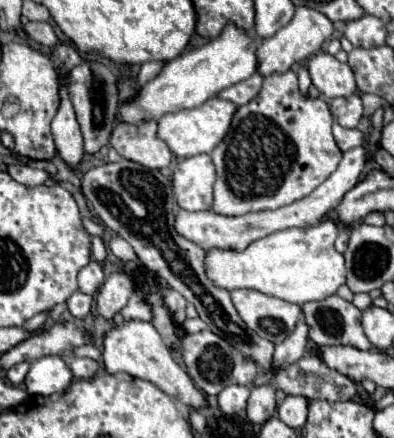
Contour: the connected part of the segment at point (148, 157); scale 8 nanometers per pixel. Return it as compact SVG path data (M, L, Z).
M145 120L141 124L117 122L111 146L123 158L145 168L167 168L173 158L169 146L157 138L157 120Z

